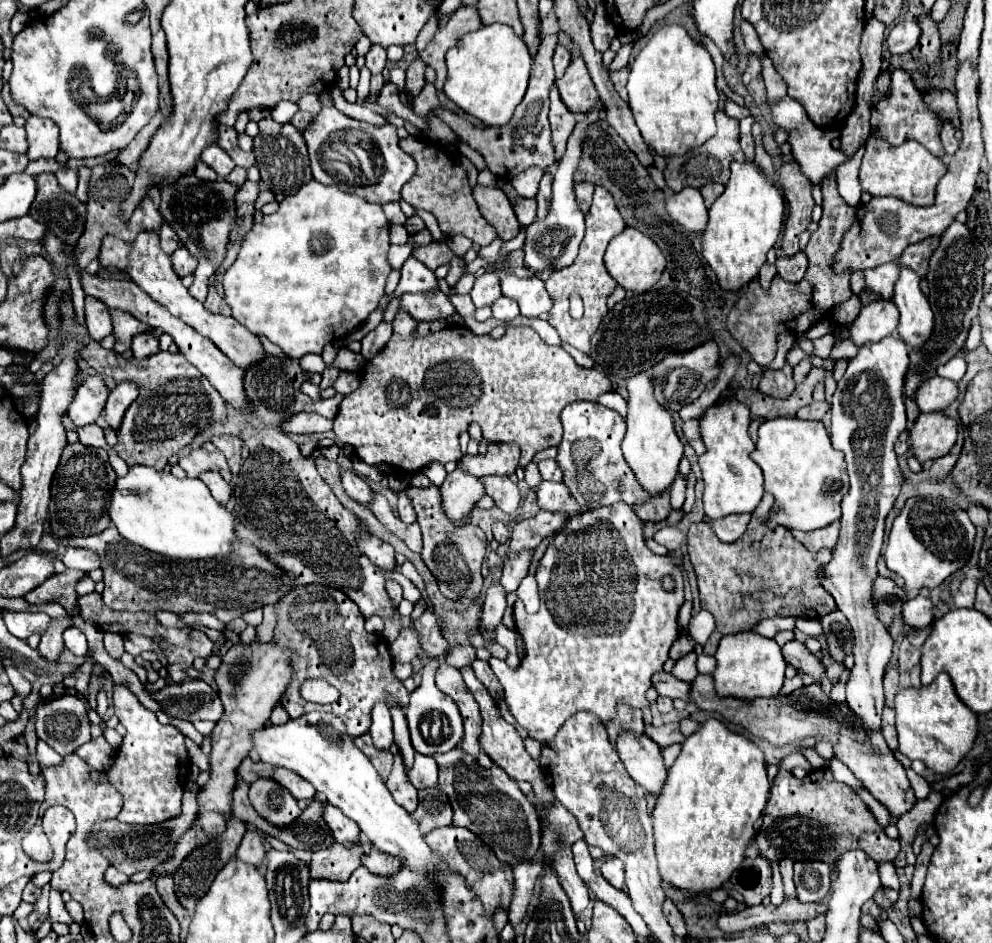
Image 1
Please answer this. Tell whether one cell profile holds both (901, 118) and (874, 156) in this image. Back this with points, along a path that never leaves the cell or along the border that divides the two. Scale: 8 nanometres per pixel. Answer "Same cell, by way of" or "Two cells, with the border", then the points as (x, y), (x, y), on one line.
Two cells, with the border (870, 135), (882, 138), (893, 146), (900, 146), (909, 140), (914, 140), (925, 146), (937, 158), (945, 159)

